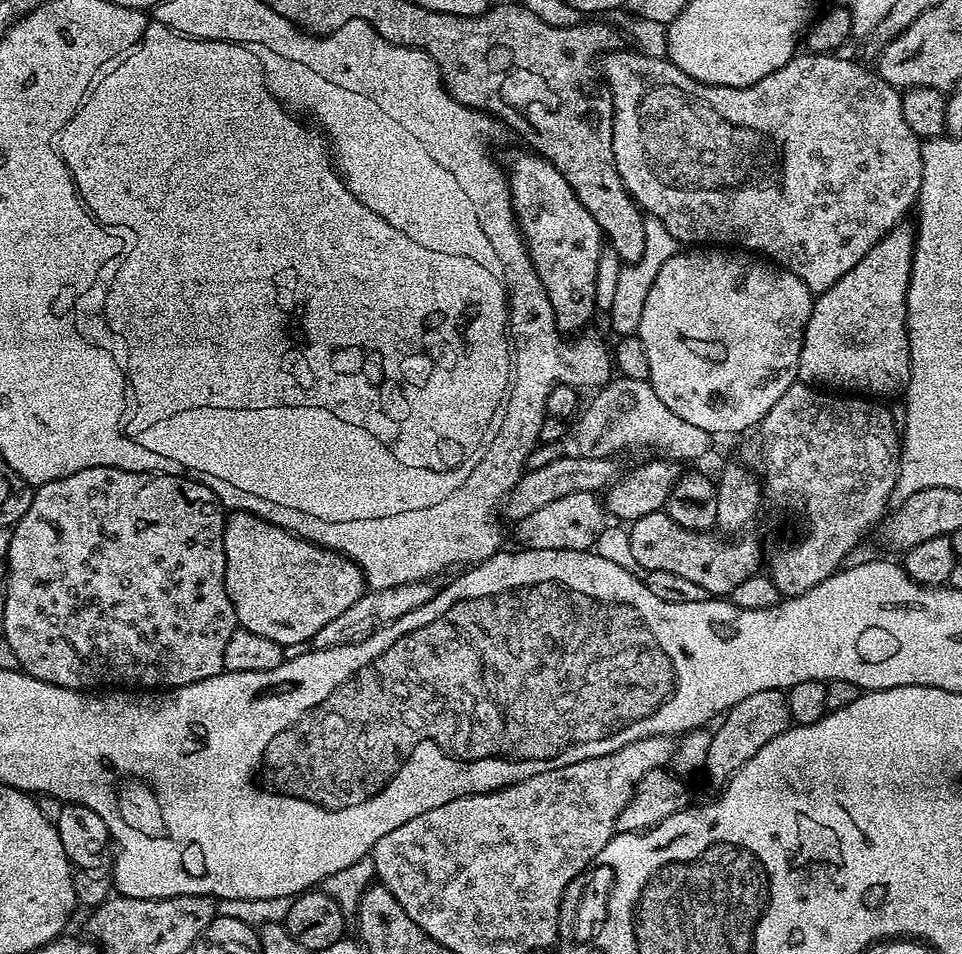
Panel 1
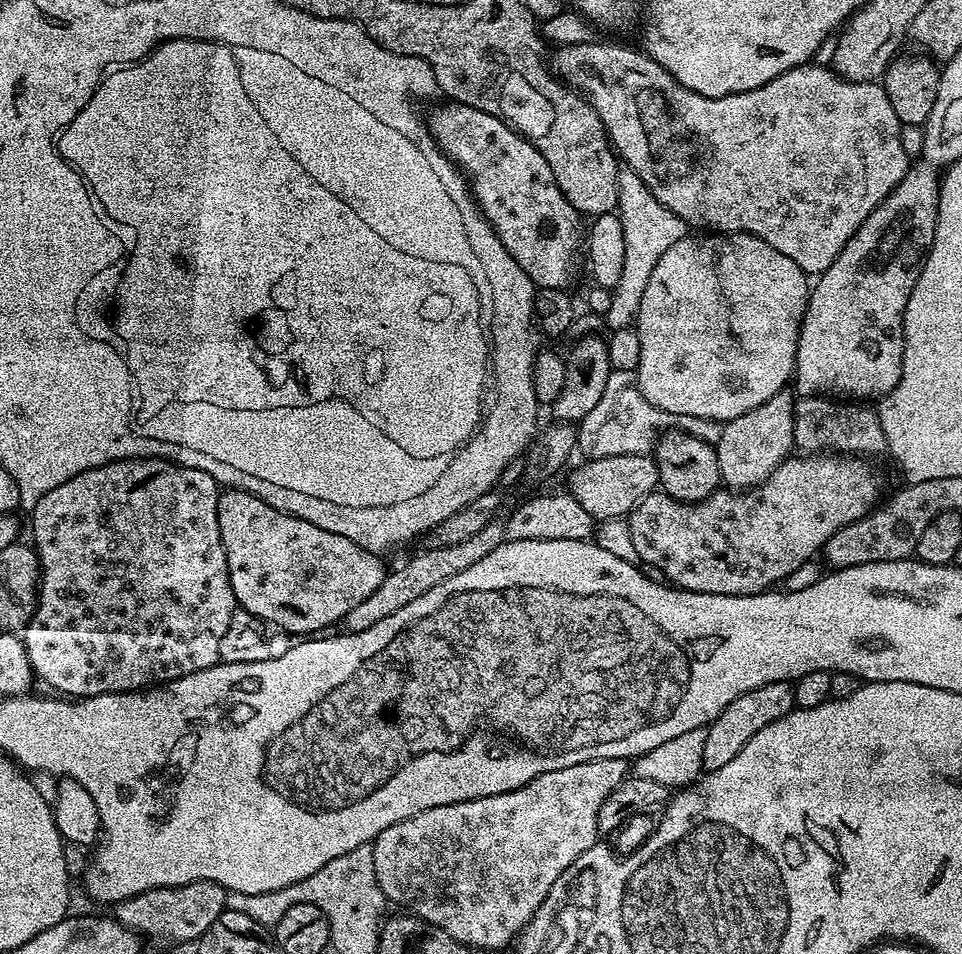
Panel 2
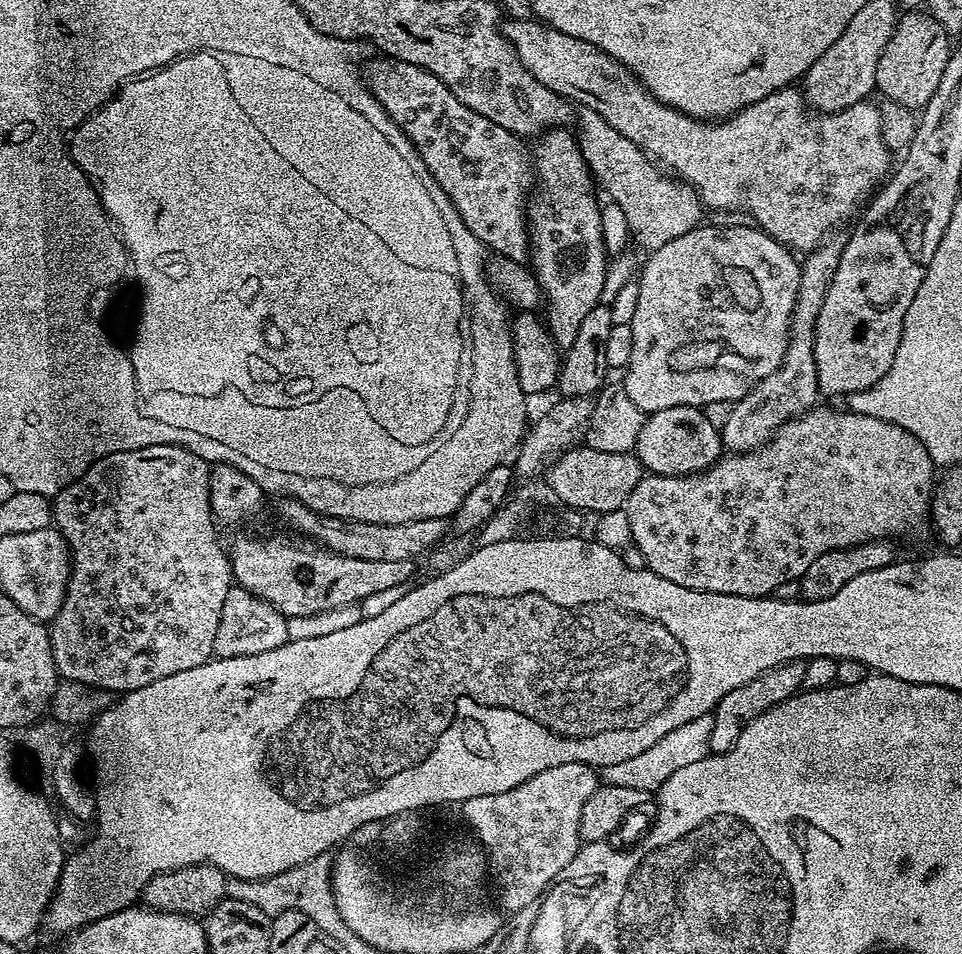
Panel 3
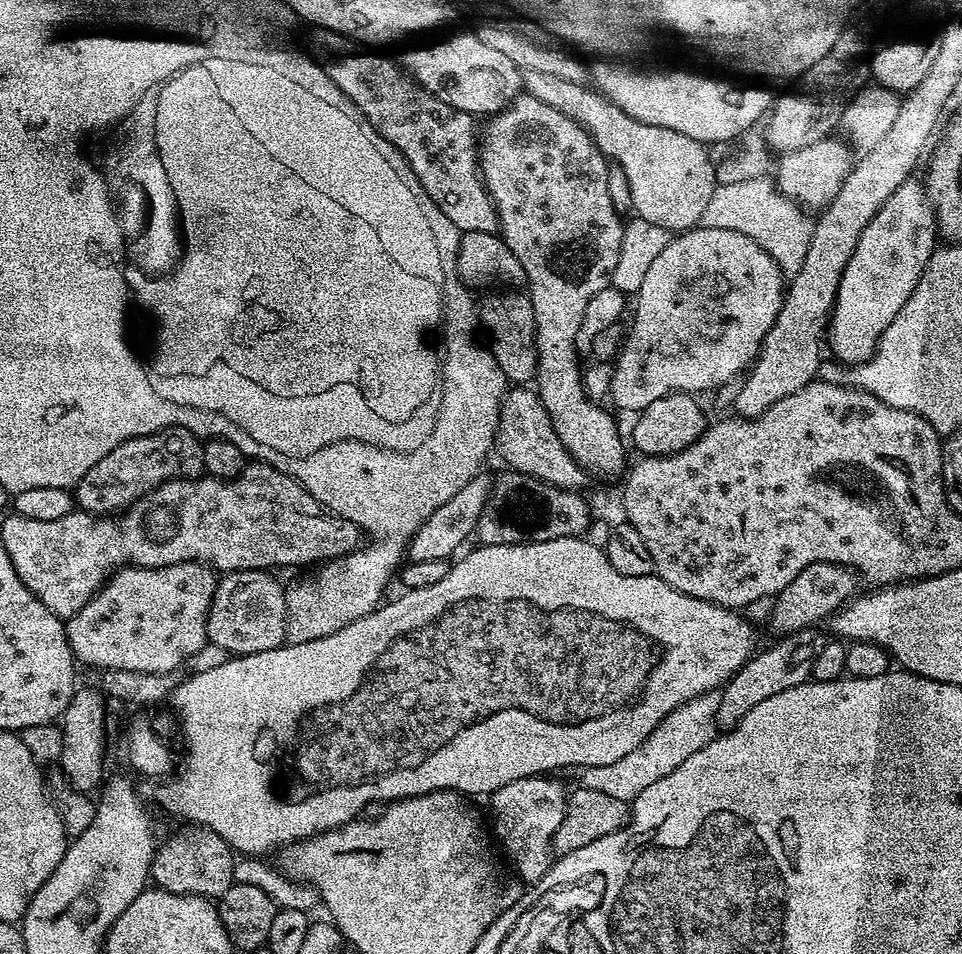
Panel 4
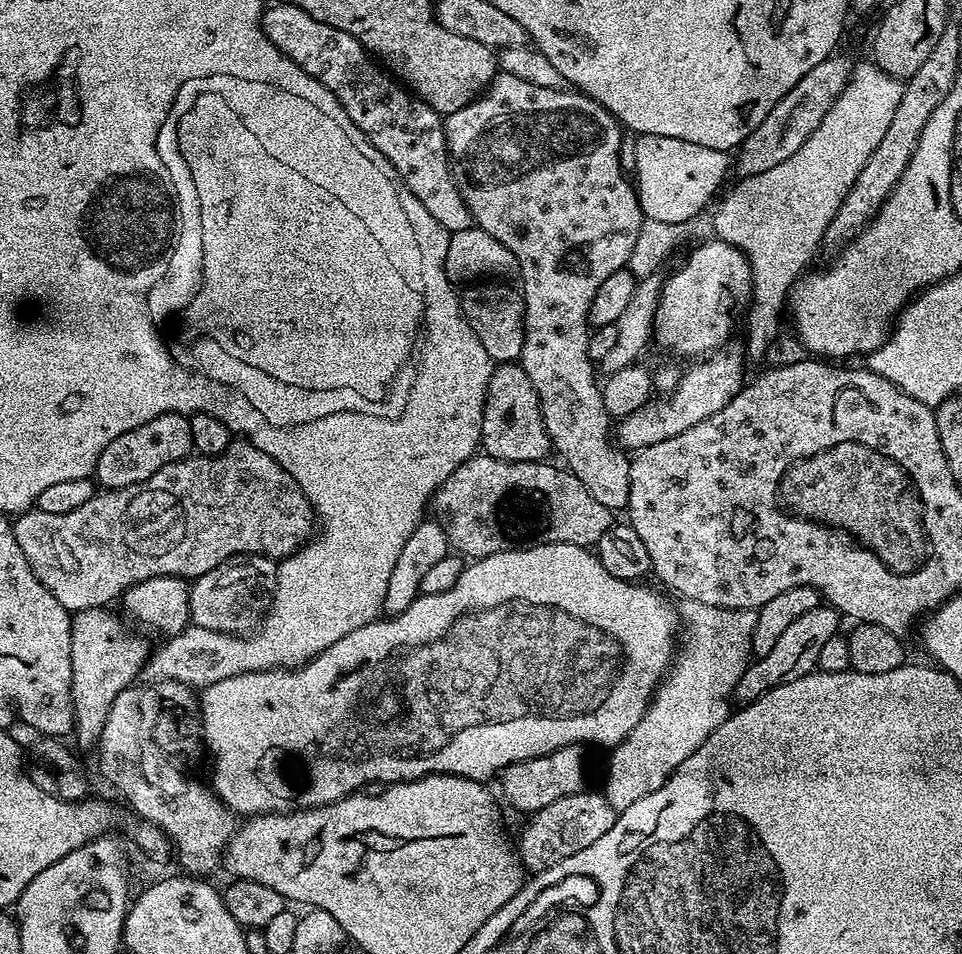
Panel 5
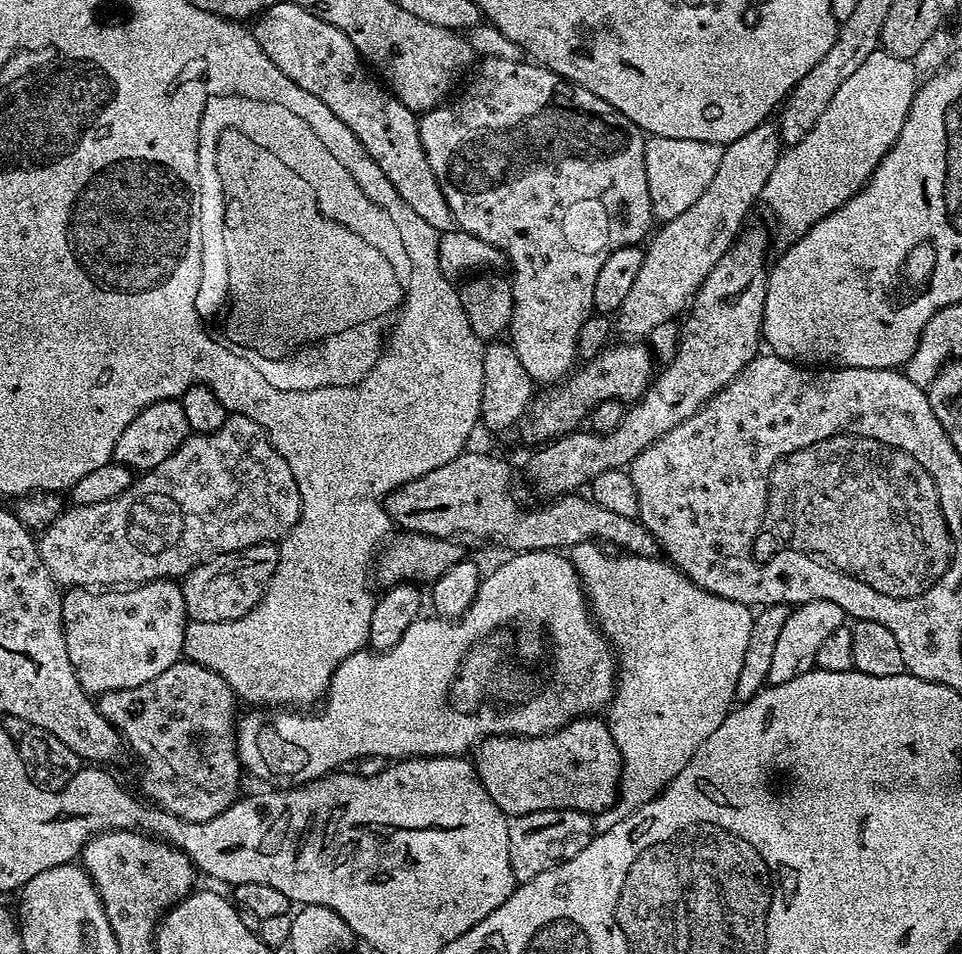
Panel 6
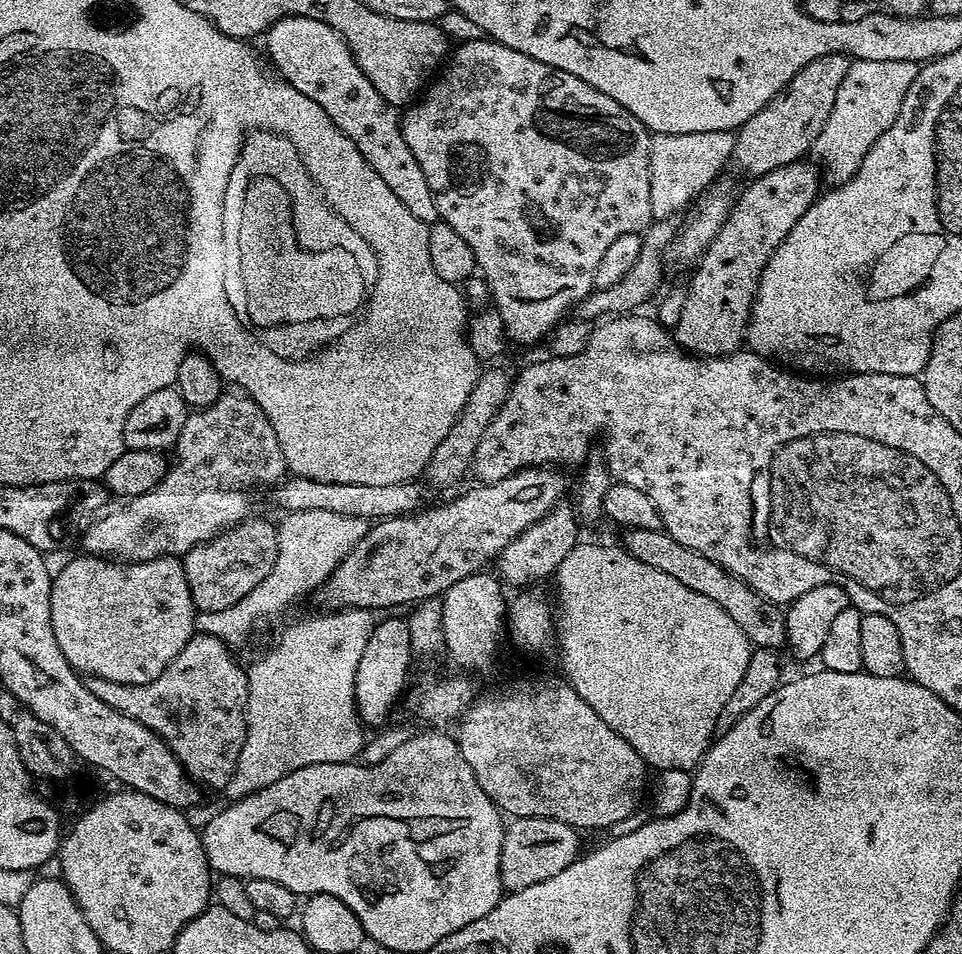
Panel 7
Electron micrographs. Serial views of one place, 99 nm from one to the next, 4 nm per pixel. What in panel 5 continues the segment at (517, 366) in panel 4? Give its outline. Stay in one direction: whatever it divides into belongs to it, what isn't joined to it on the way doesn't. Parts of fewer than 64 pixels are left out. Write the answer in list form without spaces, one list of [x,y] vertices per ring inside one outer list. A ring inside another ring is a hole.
[[[473,282],[459,293],[460,309],[478,342],[486,349],[486,354],[496,364],[511,364],[519,361],[524,345],[524,293],[519,287],[511,288],[508,282]]]

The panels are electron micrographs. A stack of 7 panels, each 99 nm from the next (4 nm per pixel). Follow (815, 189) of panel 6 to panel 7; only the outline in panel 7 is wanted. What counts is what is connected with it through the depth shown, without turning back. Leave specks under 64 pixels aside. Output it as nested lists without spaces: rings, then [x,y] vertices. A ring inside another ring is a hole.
[[[852,60],[849,63],[846,78],[842,78],[842,86],[834,94],[830,118],[826,118],[826,126],[822,126],[822,134],[818,134],[814,145],[815,159],[829,185],[844,184],[858,174],[858,166],[862,166],[862,158],[866,158],[870,146],[894,126],[894,118],[902,110],[902,98],[906,98],[906,90],[910,90],[910,82],[914,82],[920,69],[921,65],[914,62]]]

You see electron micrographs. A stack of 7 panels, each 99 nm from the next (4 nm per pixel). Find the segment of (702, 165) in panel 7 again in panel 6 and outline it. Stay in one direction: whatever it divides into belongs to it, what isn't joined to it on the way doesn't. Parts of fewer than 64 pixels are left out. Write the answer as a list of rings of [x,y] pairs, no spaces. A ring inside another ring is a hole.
[[[648,136],[644,141],[644,157],[653,217],[663,222],[678,218],[678,214],[686,214],[686,210],[690,210],[690,206],[694,206],[694,202],[702,198],[706,186],[710,186],[718,170],[718,162],[722,162],[723,153],[724,148],[714,142]]]

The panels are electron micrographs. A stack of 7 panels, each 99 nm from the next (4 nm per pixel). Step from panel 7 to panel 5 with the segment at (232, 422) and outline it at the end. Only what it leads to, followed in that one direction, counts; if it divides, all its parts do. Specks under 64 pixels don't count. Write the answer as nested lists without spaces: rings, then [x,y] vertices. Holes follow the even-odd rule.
[[[236,438],[233,439],[230,446],[226,446],[226,450],[222,454],[217,456],[189,454],[183,460],[170,462],[170,466],[162,466],[162,470],[158,470],[158,474],[146,478],[146,482],[138,482],[134,486],[125,488],[101,491],[94,498],[90,498],[90,502],[78,506],[78,510],[70,510],[70,514],[55,516],[39,510],[21,512],[15,517],[12,529],[14,538],[18,538],[18,546],[22,546],[22,554],[26,554],[26,562],[30,562],[30,566],[36,577],[42,582],[42,586],[46,586],[46,590],[50,590],[50,594],[54,594],[54,598],[58,598],[58,602],[62,602],[62,606],[68,613],[75,614],[85,612],[90,608],[103,608],[111,605],[111,600],[119,601],[126,589],[132,585],[159,576],[179,576],[180,579],[191,582],[196,577],[214,570],[219,564],[241,556],[270,556],[279,562],[284,557],[298,551],[303,544],[308,543],[314,532],[314,513],[306,494],[302,494],[298,482],[294,482],[294,478],[290,478],[290,474],[286,474],[286,470],[282,470],[282,466],[278,466],[278,462],[274,462],[274,458],[270,458],[270,454],[258,450],[258,446],[254,446],[246,439]]]

